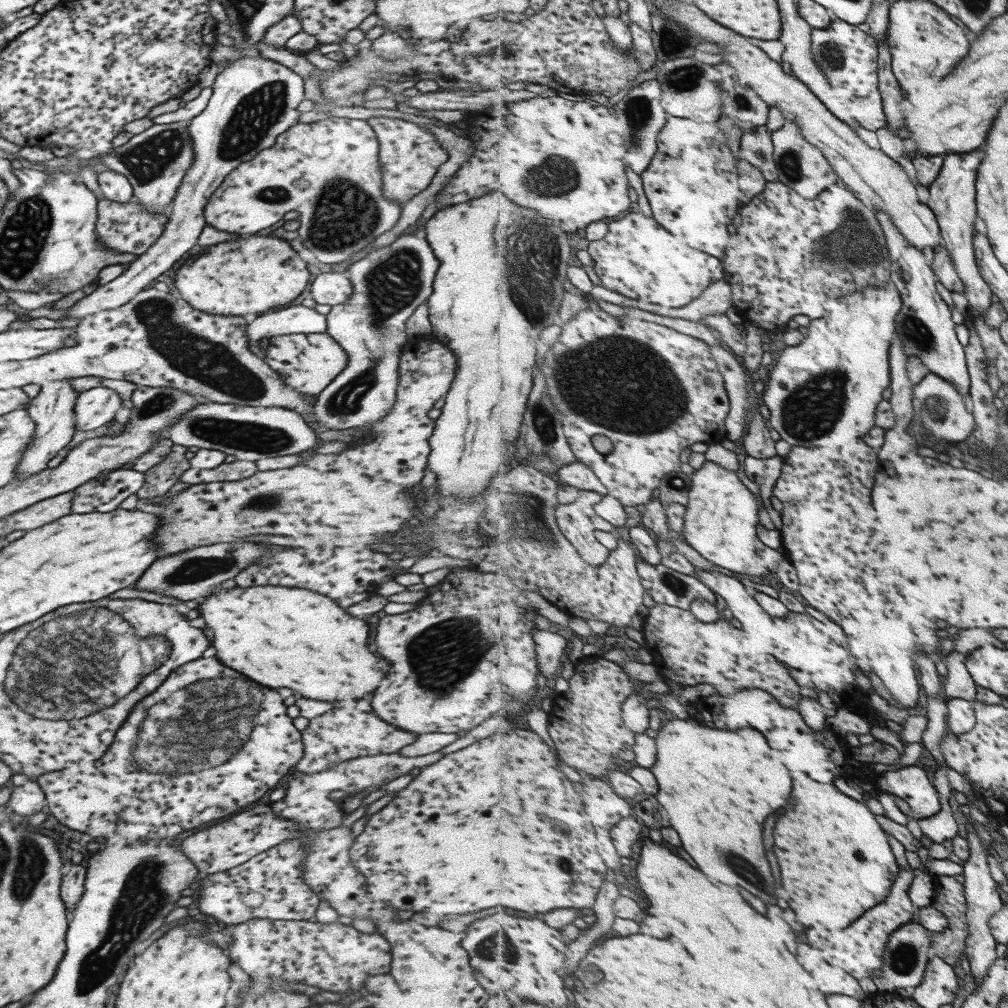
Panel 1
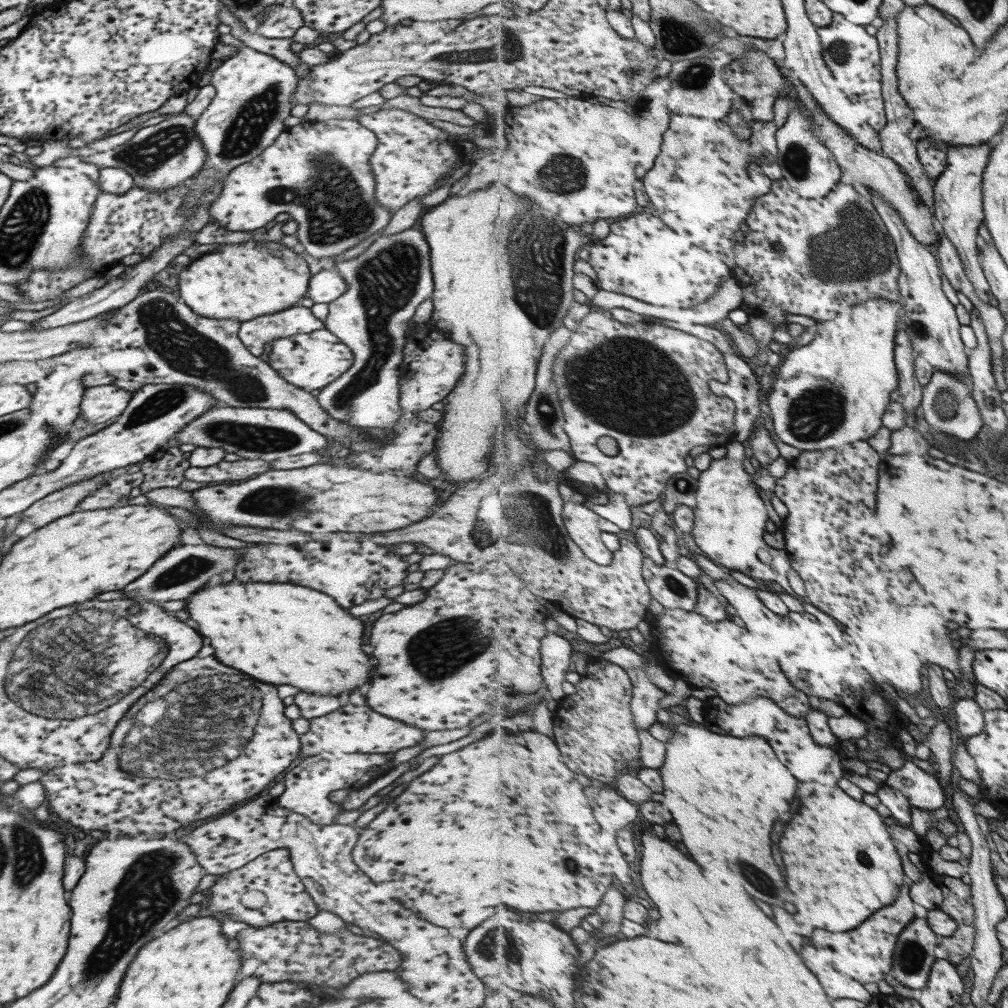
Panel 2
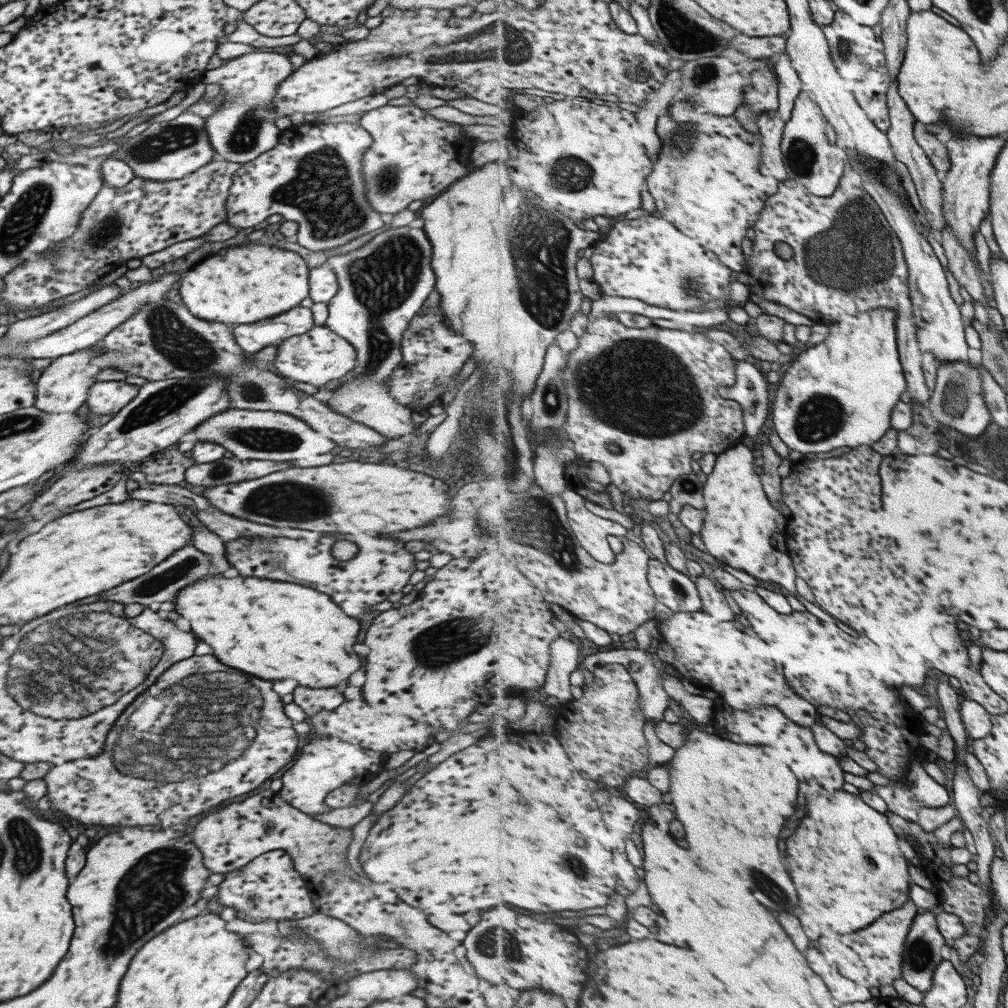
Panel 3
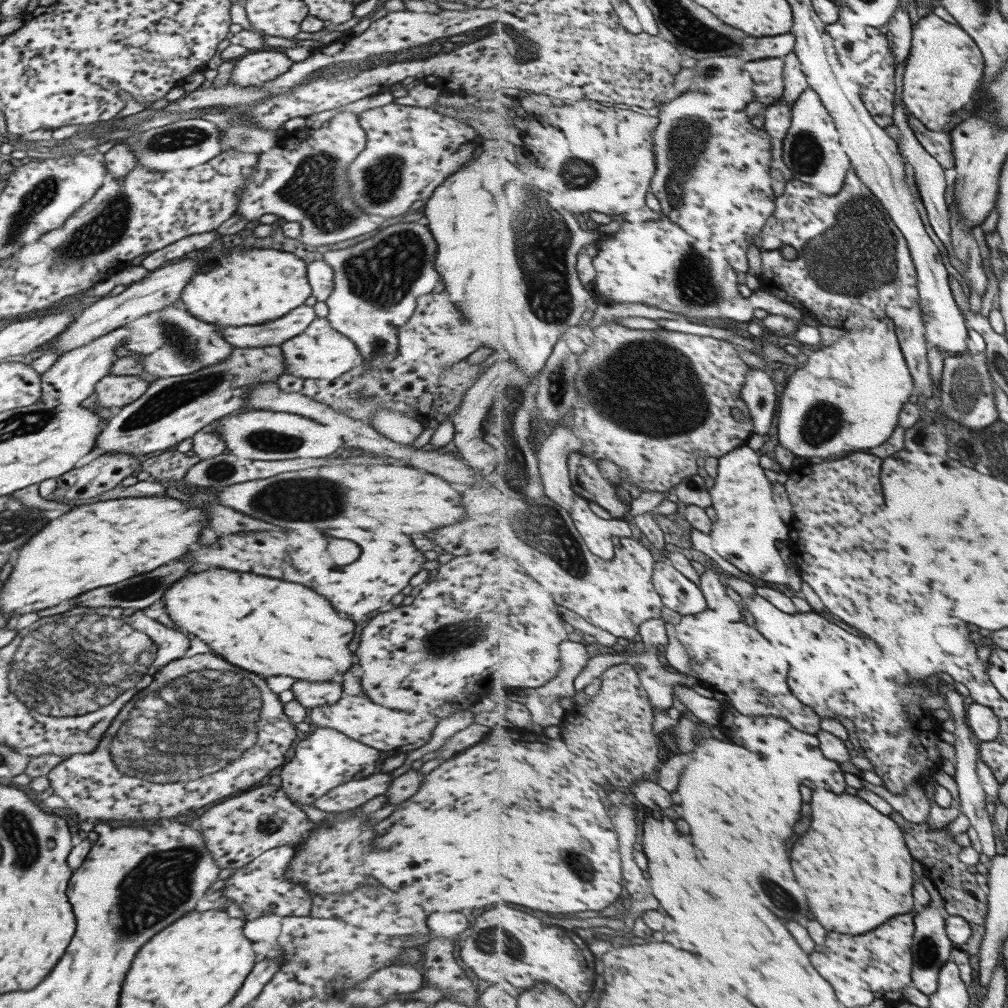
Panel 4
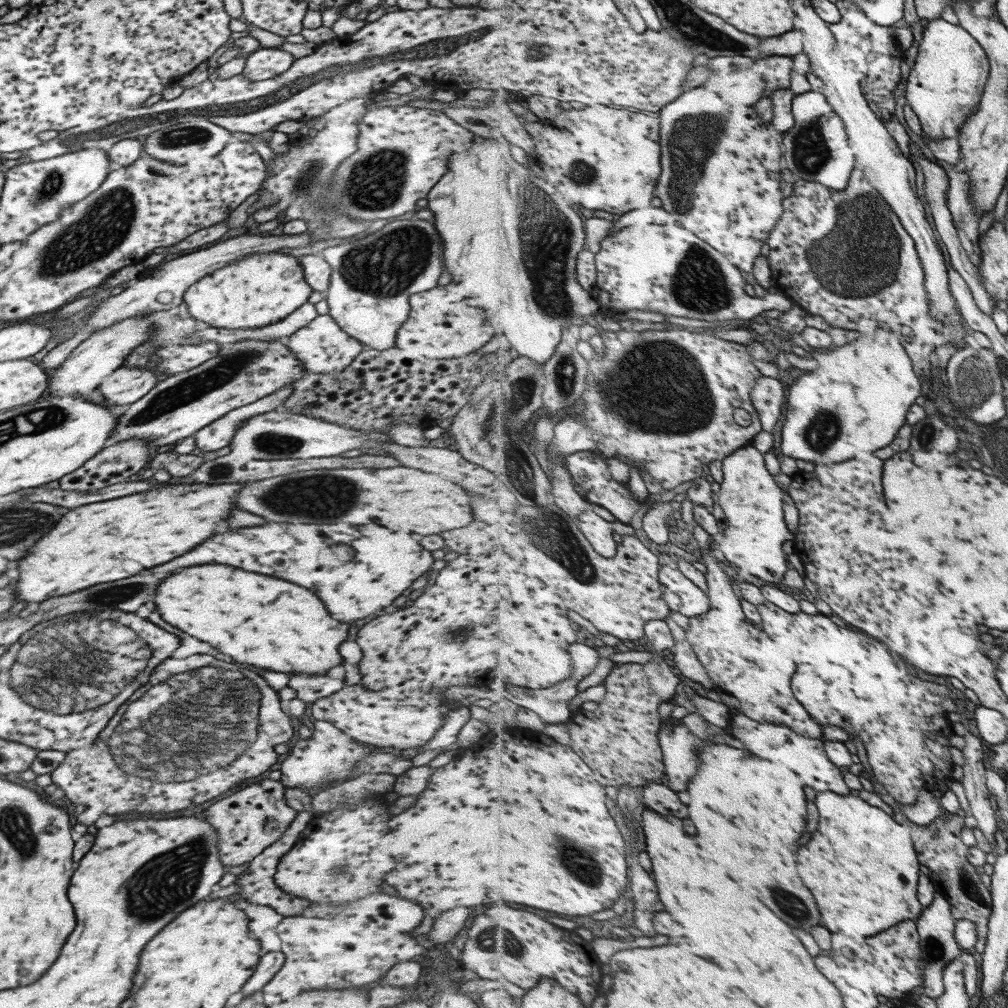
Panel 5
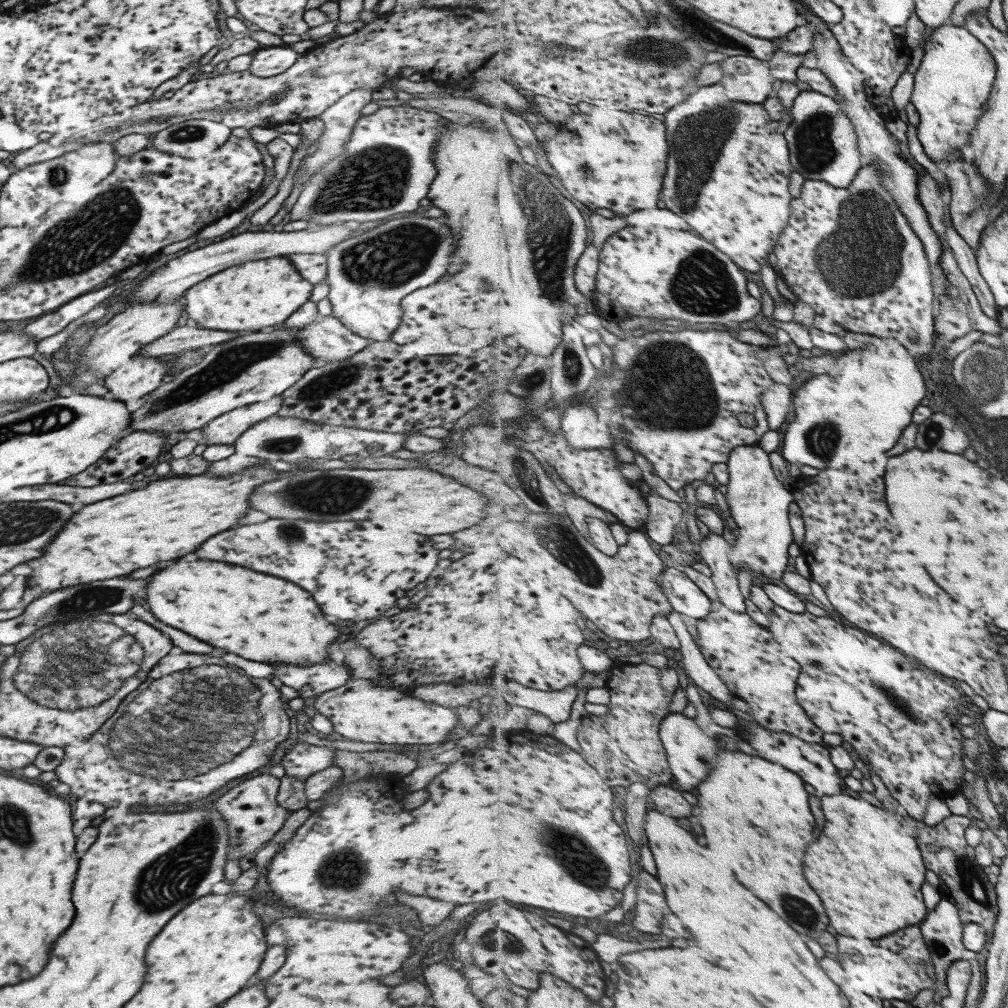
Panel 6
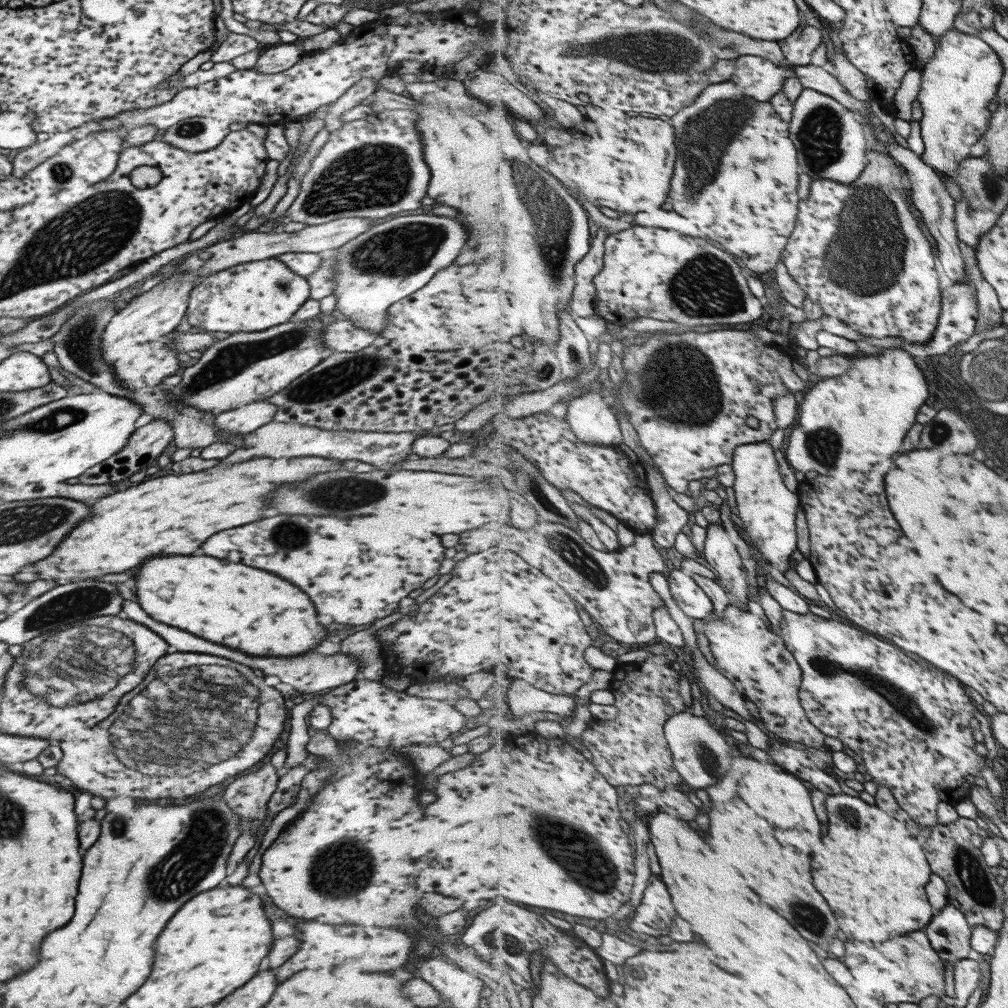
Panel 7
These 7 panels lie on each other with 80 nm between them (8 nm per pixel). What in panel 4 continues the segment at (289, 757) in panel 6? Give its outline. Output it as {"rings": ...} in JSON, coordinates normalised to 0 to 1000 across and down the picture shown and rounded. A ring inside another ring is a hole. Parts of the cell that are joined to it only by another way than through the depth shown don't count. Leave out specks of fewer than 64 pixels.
{"rings":[[[313,721],[308,729],[303,730],[301,738],[293,738],[291,751],[287,752],[287,756],[279,759],[276,766],[279,784],[289,796],[295,795],[310,800],[312,794],[315,793],[321,786],[328,784],[331,780],[358,772],[362,766],[368,764],[373,754],[373,747],[374,745],[371,742],[349,735],[334,724],[326,721]]]}

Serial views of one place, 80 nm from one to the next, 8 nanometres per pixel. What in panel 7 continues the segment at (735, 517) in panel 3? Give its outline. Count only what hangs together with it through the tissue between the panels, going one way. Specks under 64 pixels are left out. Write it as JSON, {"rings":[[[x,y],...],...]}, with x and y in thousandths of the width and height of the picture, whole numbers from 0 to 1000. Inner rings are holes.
{"rings":[[[762,438],[736,440],[730,444],[727,454],[729,498],[732,512],[745,538],[745,553],[759,569],[774,567],[779,570],[788,561],[785,550],[791,546],[791,506],[795,500],[793,492],[779,482],[769,444]]]}

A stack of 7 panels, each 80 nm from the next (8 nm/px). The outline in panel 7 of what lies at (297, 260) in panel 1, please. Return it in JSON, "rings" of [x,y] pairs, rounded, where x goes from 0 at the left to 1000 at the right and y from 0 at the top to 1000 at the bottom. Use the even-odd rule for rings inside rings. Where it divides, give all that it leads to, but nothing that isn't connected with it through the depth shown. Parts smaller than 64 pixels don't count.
{"rings":[[[271,255],[247,262],[234,262],[231,266],[197,278],[188,288],[183,313],[189,323],[211,331],[259,329],[285,319],[307,297],[306,292],[304,277],[295,274]]]}

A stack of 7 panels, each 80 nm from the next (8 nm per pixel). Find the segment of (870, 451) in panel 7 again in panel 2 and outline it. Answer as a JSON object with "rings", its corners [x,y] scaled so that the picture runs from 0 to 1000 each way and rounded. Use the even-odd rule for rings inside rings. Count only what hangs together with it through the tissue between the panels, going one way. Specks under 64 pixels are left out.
{"rings":[[[865,296],[864,298],[857,298],[854,302],[849,302],[848,304],[839,304],[826,317],[818,318],[814,316],[811,318],[811,332],[803,341],[787,346],[785,349],[779,349],[777,358],[773,362],[772,370],[761,379],[765,389],[763,389],[762,393],[762,403],[766,412],[766,423],[776,438],[788,442],[794,447],[834,445],[839,440],[861,438],[877,424],[876,414],[882,401],[885,400],[884,391],[893,382],[892,367],[890,367],[890,361],[888,361],[888,335],[891,331],[896,309],[896,301],[880,298],[879,296]]]}

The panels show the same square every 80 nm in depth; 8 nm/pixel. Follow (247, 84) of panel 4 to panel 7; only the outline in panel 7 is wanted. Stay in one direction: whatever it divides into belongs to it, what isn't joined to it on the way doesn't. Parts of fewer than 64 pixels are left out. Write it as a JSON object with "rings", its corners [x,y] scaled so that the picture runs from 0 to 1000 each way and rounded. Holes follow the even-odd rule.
{"rings":[[[296,42],[280,43],[264,46],[255,57],[250,68],[253,71],[273,73],[281,71],[291,65],[303,52],[299,49]]]}

